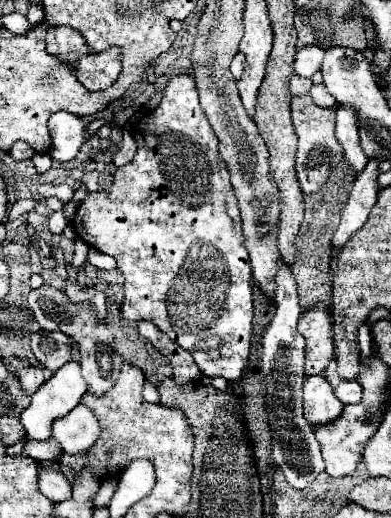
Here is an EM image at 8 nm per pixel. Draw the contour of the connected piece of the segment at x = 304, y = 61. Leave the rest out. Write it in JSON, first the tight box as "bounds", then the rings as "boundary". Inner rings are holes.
{"bounds":[294,45,324,77],"boundary":[[[306,45],[300,49],[294,57],[294,71],[300,77],[312,77],[316,71],[320,71],[320,65],[324,57],[324,50],[317,45]]]}

